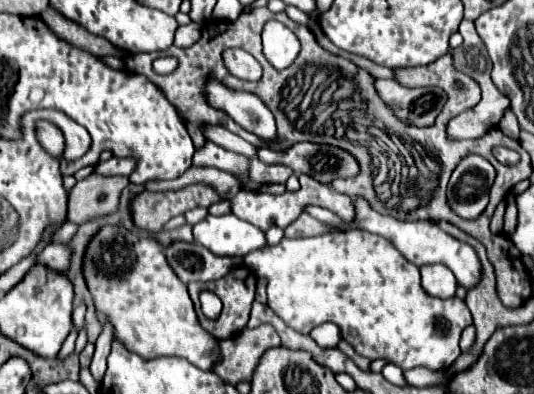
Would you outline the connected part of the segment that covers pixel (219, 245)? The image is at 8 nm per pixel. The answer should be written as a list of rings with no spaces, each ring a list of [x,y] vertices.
[[[234,213],[222,217],[206,215],[204,221],[194,225],[194,239],[206,249],[212,249],[212,253],[230,257],[244,257],[266,245],[264,233]]]

